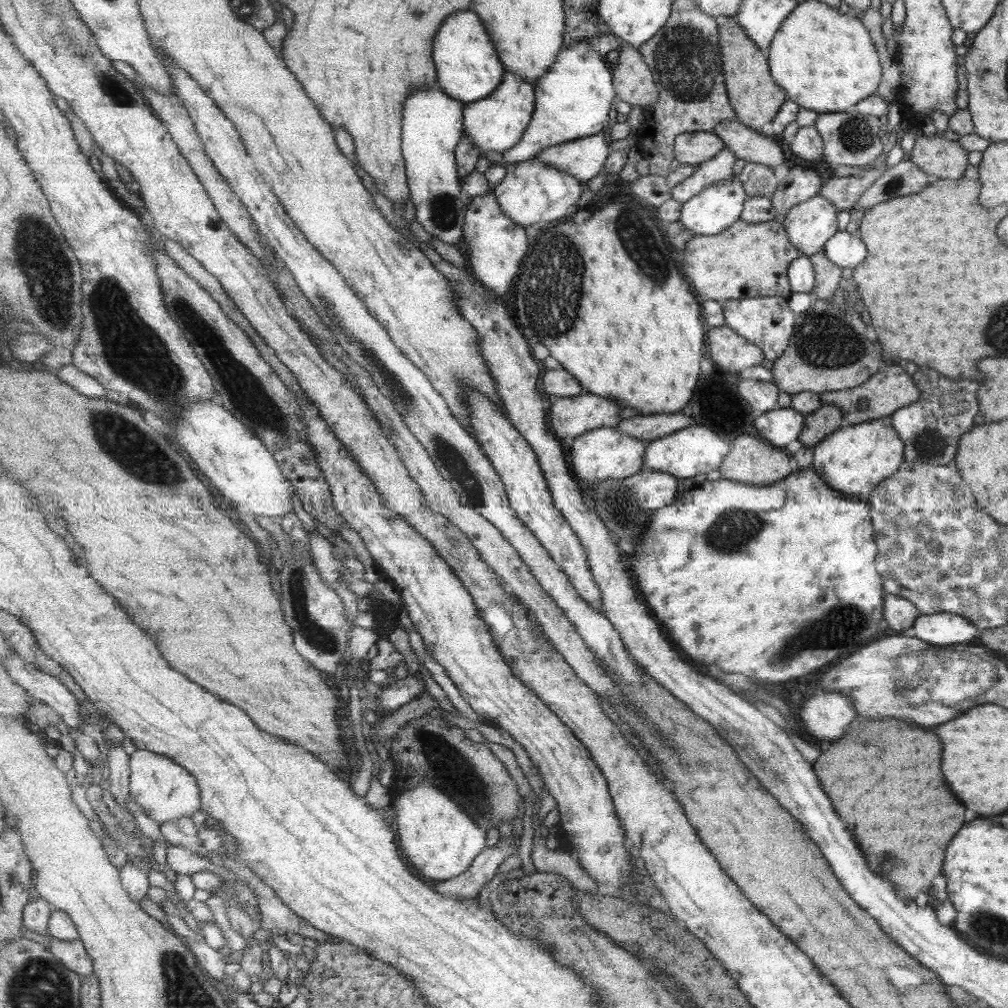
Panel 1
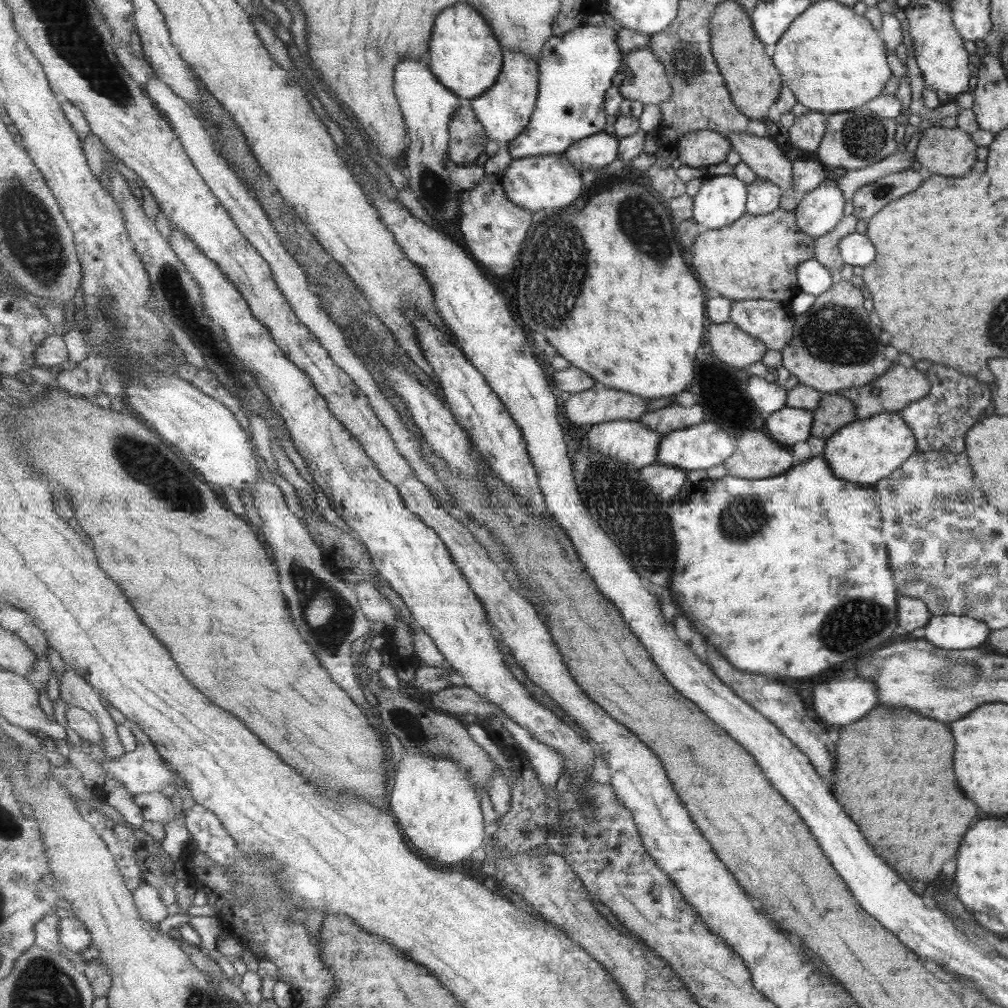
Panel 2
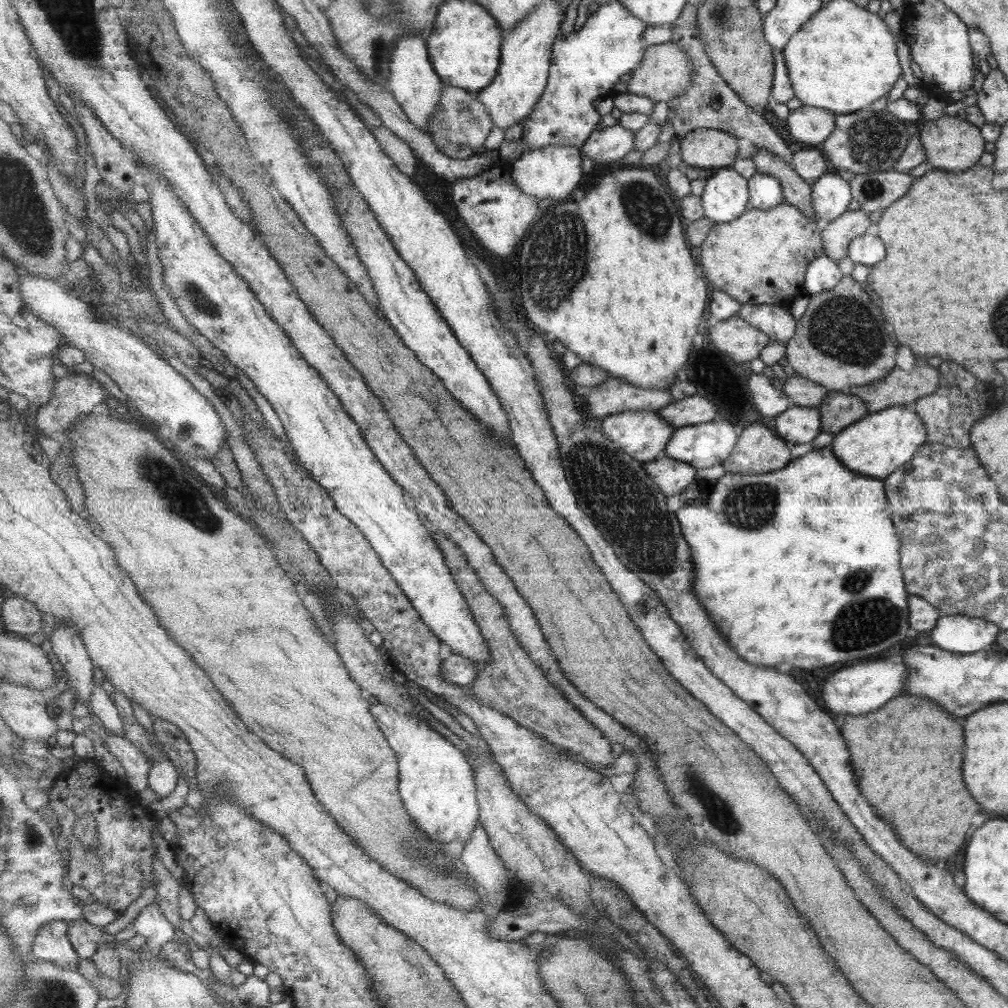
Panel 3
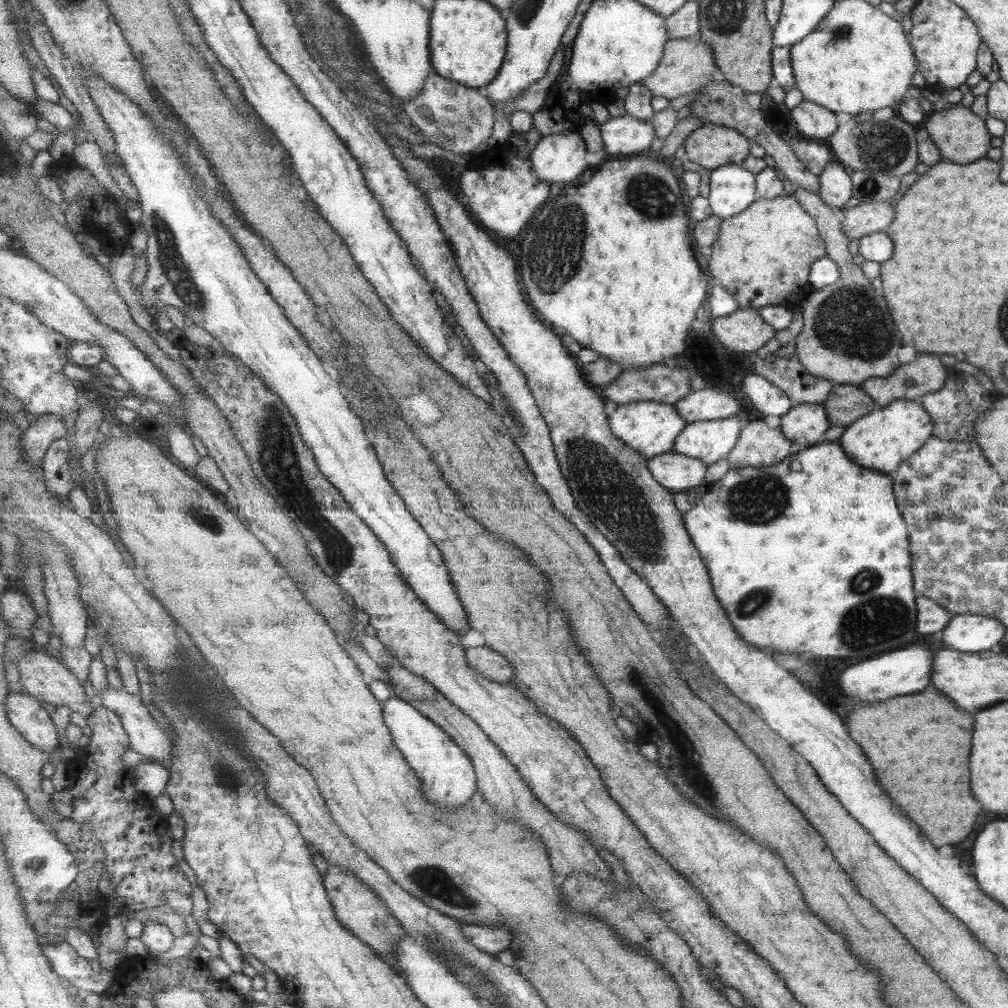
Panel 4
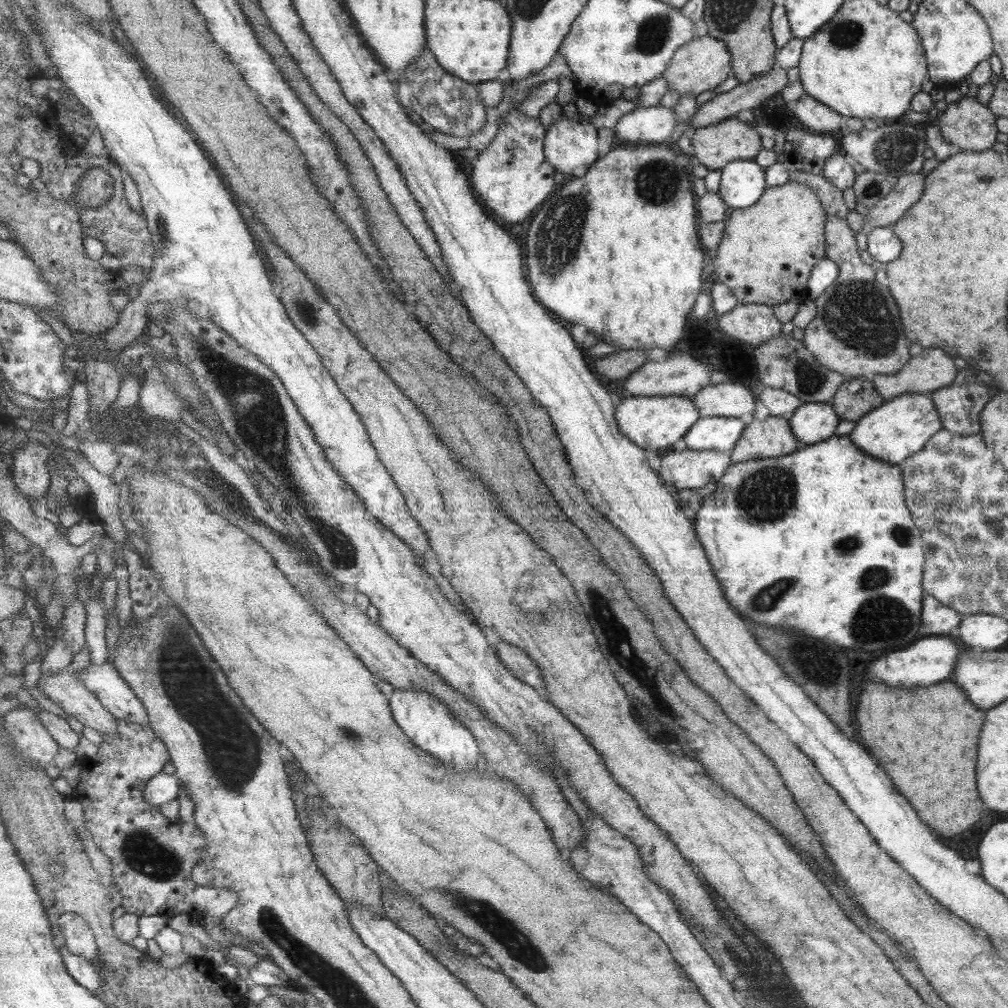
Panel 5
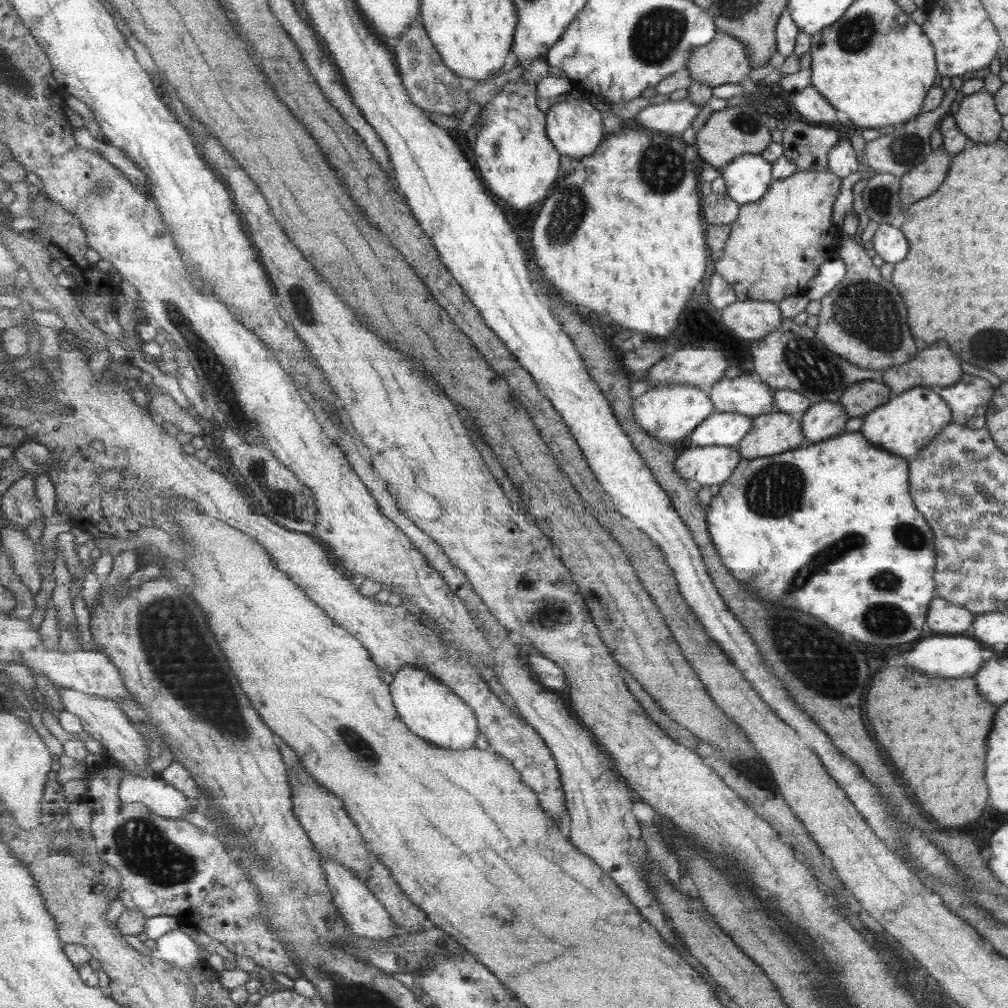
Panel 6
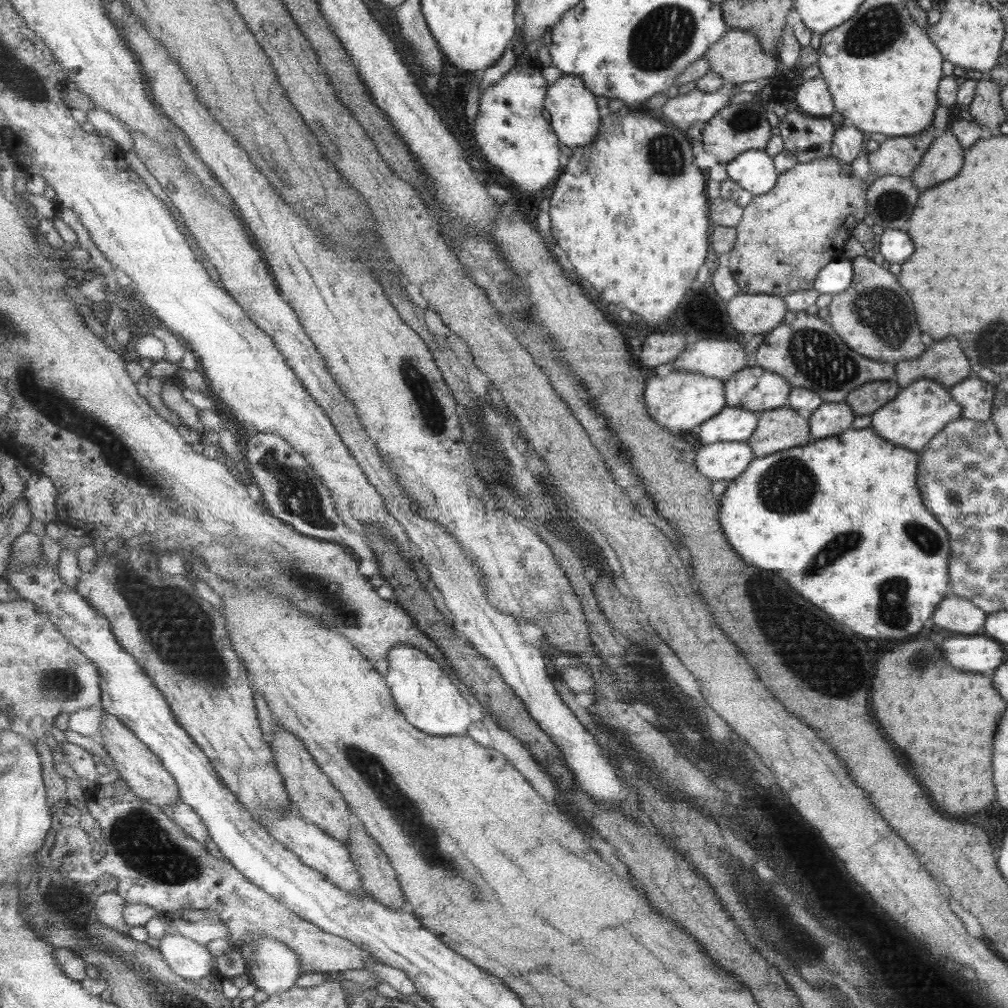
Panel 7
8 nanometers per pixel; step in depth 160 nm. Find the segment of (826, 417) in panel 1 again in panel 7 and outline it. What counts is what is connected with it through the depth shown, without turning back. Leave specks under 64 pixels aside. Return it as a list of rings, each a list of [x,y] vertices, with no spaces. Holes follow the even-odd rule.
[[[893,380],[874,381],[853,389],[843,402],[855,413],[854,417],[871,416],[875,410],[882,409],[886,402],[893,400],[900,389]]]

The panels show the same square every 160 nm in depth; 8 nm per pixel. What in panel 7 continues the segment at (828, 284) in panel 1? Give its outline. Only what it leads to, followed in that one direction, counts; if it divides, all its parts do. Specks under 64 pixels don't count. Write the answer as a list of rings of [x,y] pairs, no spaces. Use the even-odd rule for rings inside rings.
[[[948,129],[936,134],[935,141],[927,148],[921,164],[909,176],[918,194],[953,178],[963,164],[963,150]]]

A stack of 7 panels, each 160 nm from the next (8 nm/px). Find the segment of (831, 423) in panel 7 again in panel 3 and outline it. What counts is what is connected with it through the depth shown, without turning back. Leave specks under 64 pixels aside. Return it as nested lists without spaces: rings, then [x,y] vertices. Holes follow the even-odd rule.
[[[791,404],[775,417],[775,432],[779,438],[792,444],[811,442],[821,432],[821,416],[815,407],[797,407]]]

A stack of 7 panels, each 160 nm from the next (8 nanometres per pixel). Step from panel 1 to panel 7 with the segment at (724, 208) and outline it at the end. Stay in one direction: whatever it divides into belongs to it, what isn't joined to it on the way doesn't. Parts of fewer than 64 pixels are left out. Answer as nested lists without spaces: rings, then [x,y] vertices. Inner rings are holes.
[[[749,150],[731,161],[727,168],[730,179],[755,197],[770,193],[778,180],[772,155],[766,151]]]

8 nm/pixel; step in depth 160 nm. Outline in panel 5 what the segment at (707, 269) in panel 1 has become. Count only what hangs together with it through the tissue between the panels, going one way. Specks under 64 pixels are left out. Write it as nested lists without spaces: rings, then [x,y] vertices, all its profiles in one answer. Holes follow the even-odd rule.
[[[788,180],[781,186],[768,186],[755,206],[734,210],[727,221],[725,236],[713,259],[715,280],[719,278],[719,281],[729,286],[745,305],[763,304],[774,307],[789,301],[805,302],[808,299],[806,284],[811,267],[826,257],[826,216],[817,195],[806,183]]]

